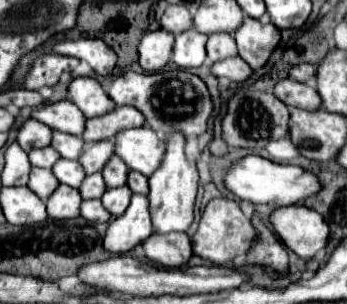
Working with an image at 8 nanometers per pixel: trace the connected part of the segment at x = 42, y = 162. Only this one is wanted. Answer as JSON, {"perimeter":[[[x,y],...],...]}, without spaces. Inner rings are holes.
{"perimeter":[[[51,146],[39,148],[39,150],[31,150],[31,152],[29,152],[29,162],[31,162],[31,166],[51,168],[57,160],[59,160],[59,154],[57,154]]]}

